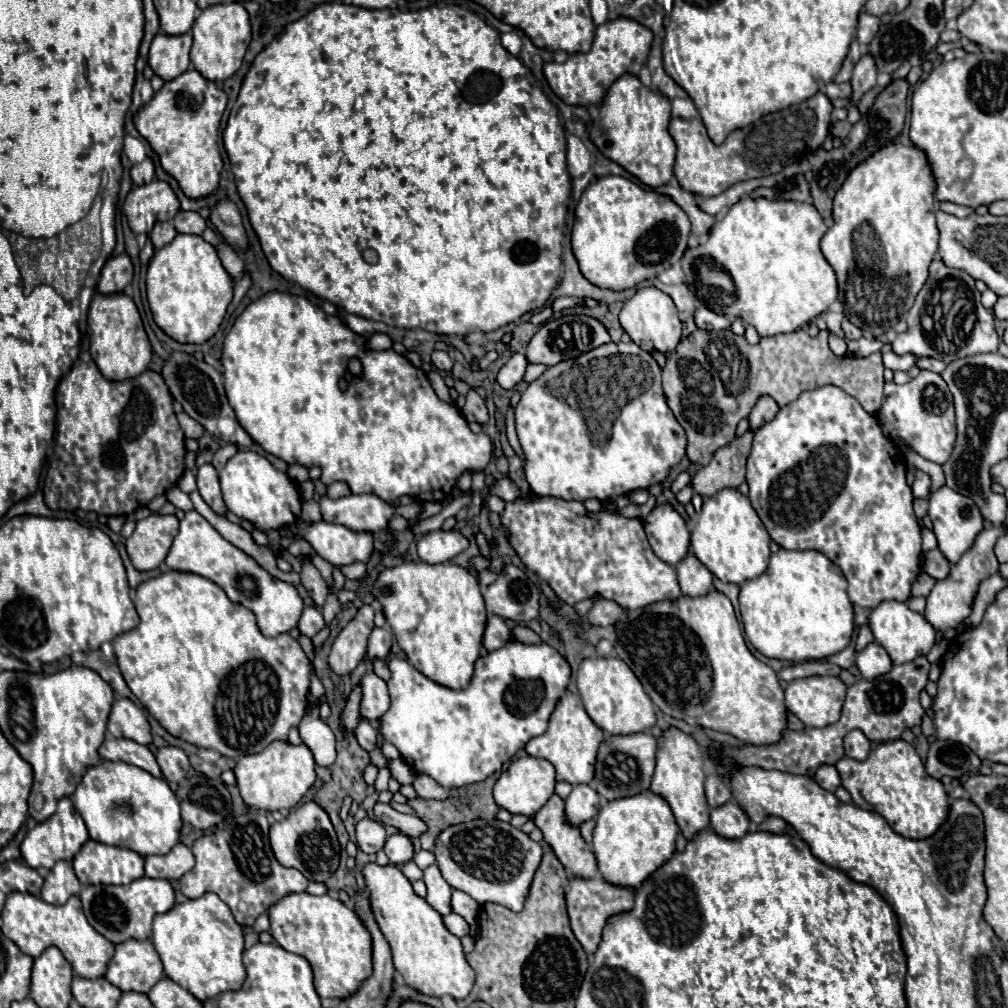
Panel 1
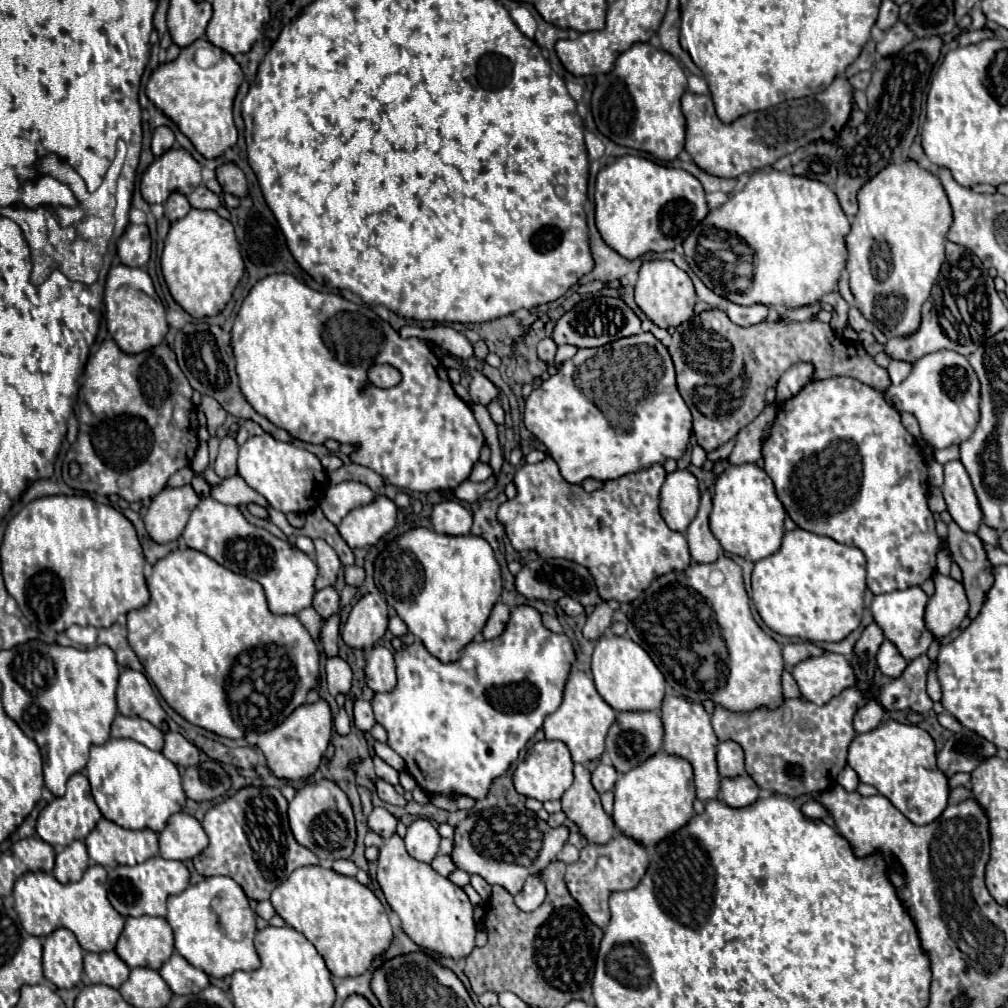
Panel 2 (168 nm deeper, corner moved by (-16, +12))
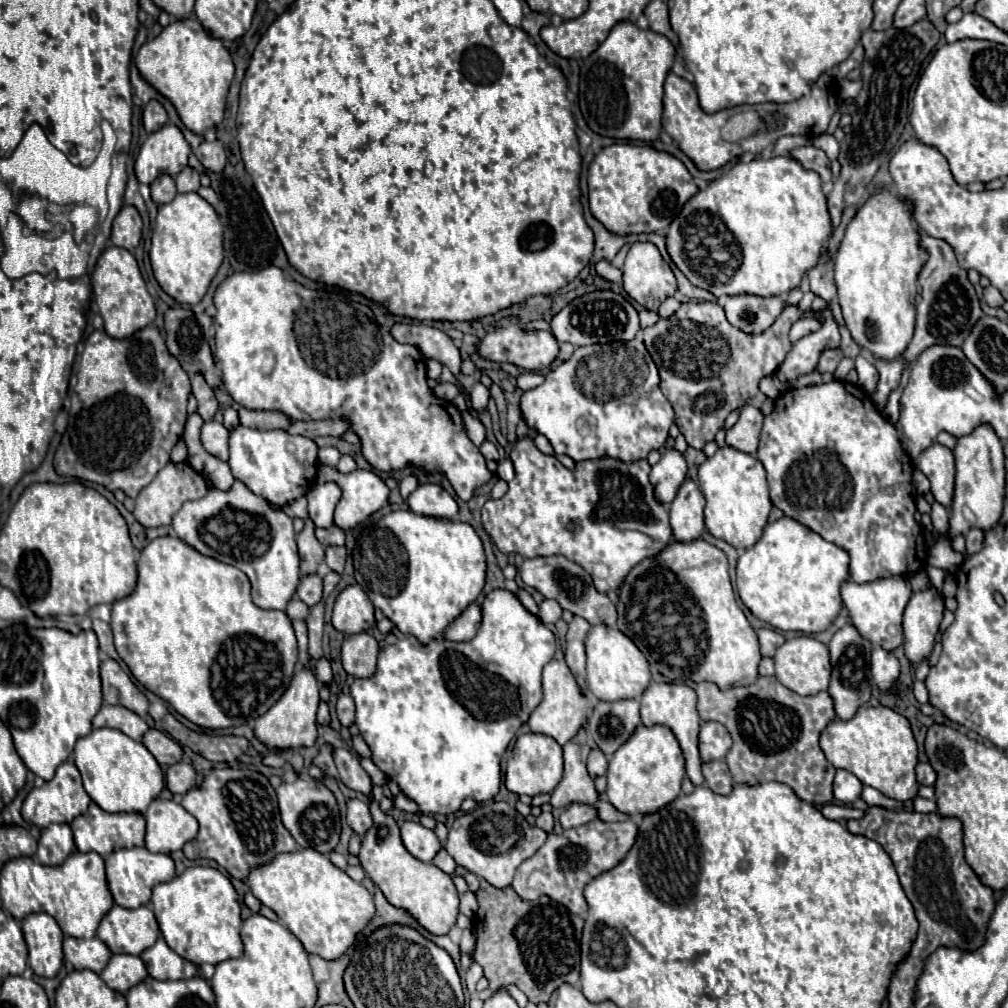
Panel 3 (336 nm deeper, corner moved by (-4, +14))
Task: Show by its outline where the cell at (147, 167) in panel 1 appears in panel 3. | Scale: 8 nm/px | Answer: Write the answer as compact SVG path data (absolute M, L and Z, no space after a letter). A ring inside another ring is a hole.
M150 101L144 109L144 129L146 133L154 133L158 129L162 129L168 123L166 111L158 101Z

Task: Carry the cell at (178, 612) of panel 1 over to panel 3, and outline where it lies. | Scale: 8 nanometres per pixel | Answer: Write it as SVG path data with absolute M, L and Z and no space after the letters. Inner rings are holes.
M158 537L152 543L148 543L138 559L138 585L134 593L126 599L120 599L112 605L112 633L114 633L114 645L118 655L126 661L132 675L154 695L170 703L182 717L188 721L206 727L206 729L226 729L226 727L238 727L240 721L256 721L258 715L264 715L282 695L284 689L288 689L292 681L292 673L298 665L298 647L296 647L296 635L292 629L292 623L284 611L264 611L252 603L250 597L250 581L248 577L226 563L220 563L216 559L210 559L196 549L182 543L178 537Z

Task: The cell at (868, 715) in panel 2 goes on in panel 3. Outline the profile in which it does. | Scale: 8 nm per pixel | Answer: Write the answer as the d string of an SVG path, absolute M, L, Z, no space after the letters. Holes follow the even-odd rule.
M848 623L842 627L842 631L836 631L832 641L828 643L830 649L830 661L832 661L832 679L830 679L830 687L828 693L834 699L834 707L836 707L836 715L842 721L848 721L856 715L856 711L868 703L870 699L870 691L872 691L872 677L870 677L870 641L860 637L858 629Z

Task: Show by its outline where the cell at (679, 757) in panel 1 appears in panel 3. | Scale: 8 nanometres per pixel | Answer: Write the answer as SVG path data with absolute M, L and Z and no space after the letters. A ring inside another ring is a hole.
M650 683L648 689L640 697L640 715L644 725L664 725L672 729L674 737L678 739L684 759L686 759L686 773L694 785L702 785L702 761L698 753L698 733L700 733L700 717L696 711L696 693L686 685L676 683Z

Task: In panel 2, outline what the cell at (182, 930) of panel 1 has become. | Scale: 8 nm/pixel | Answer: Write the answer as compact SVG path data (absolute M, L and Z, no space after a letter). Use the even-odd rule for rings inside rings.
M204 877L182 893L170 895L166 921L174 929L176 951L210 977L222 979L238 969L254 971L260 967L254 949L256 913L250 909L244 889L230 877Z

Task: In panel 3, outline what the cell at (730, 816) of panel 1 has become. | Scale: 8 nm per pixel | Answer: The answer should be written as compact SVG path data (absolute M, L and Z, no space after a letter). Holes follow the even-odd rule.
M726 761L702 763L702 775L704 775L704 779L706 779L706 785L708 785L714 793L728 793L728 789L732 789L732 785L734 785L732 773L728 773Z

